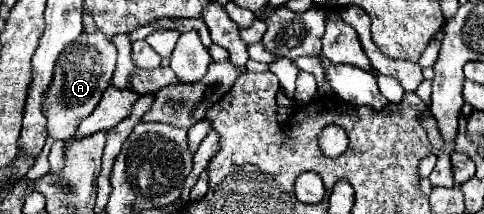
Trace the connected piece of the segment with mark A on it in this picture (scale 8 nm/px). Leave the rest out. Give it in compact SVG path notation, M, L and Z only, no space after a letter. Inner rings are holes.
M84 31L78 39L68 43L56 61L52 87L44 103L44 115L48 119L48 133L54 139L70 139L84 117L88 117L100 103L106 87L112 81L116 67L116 45L100 31Z

